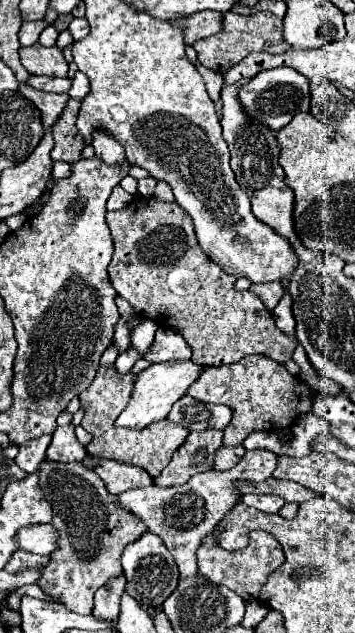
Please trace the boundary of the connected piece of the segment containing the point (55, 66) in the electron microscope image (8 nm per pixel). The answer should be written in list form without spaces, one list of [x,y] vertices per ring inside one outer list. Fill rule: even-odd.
[[[40,44],[20,48],[20,60],[22,66],[30,74],[44,74],[44,76],[66,76],[68,74],[68,64],[62,56],[62,50],[56,46],[44,48]]]

